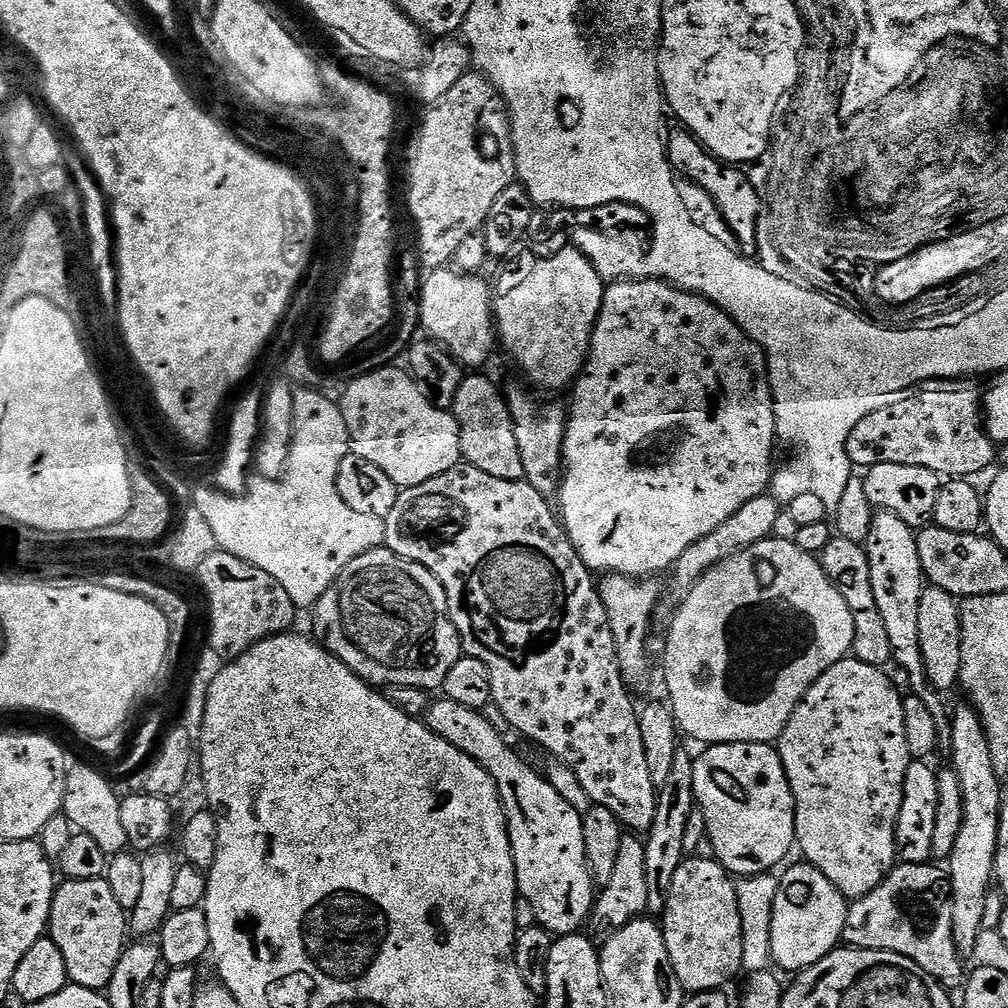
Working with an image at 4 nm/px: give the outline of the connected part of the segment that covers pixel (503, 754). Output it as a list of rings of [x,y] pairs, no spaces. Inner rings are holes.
[[[440,698],[440,701],[429,703],[428,711],[426,713],[426,723],[428,729],[434,733],[438,738],[442,738],[446,742],[450,742],[450,746],[458,746],[458,750],[462,750],[462,754],[470,754],[470,758],[474,758],[474,762],[478,762],[486,770],[486,774],[490,774],[490,778],[494,780],[494,786],[498,788],[500,801],[504,807],[506,814],[506,822],[508,823],[508,837],[510,838],[510,846],[512,847],[512,857],[514,858],[514,866],[516,867],[516,890],[519,899],[530,902],[530,907],[534,910],[536,915],[536,922],[539,927],[543,928],[545,932],[552,933],[553,937],[559,938],[561,936],[570,936],[579,933],[581,929],[588,923],[588,918],[592,914],[592,905],[596,903],[598,889],[593,881],[592,872],[588,868],[588,859],[586,858],[586,842],[582,842],[582,822],[583,815],[574,810],[574,806],[570,806],[570,802],[566,802],[566,798],[562,798],[562,794],[558,794],[558,790],[554,790],[554,786],[543,775],[540,776],[507,744],[506,741],[500,737],[500,732],[491,724],[490,721],[484,717],[475,708],[467,708],[466,706],[458,706],[458,702],[447,698]]]

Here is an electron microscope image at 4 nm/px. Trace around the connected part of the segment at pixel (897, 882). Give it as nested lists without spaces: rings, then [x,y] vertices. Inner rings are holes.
[[[903,862],[897,863],[889,872],[888,877],[880,883],[880,885],[873,890],[870,894],[857,899],[855,903],[849,907],[848,917],[846,918],[846,926],[844,927],[843,943],[849,944],[849,949],[859,950],[861,952],[879,952],[887,954],[893,958],[899,958],[901,961],[907,962],[909,965],[915,966],[923,975],[928,979],[936,981],[941,988],[945,990],[953,990],[952,988],[959,989],[966,979],[966,968],[963,968],[962,957],[959,950],[954,946],[954,926],[952,925],[952,898],[950,895],[950,885],[940,872],[931,863],[926,864],[905,864]]]

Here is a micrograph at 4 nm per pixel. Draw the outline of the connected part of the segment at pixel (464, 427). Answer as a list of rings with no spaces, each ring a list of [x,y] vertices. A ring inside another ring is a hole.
[[[480,374],[465,375],[450,409],[460,427],[461,457],[480,470],[494,474],[496,478],[523,480],[522,453],[518,448],[518,438],[505,393],[496,389],[490,377],[476,375]]]

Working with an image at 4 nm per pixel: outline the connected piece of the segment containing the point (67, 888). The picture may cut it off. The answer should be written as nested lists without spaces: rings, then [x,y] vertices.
[[[107,879],[64,880],[52,899],[47,935],[62,950],[71,983],[104,990],[110,978],[114,978],[114,970],[124,953],[130,920],[126,910],[114,899]]]

